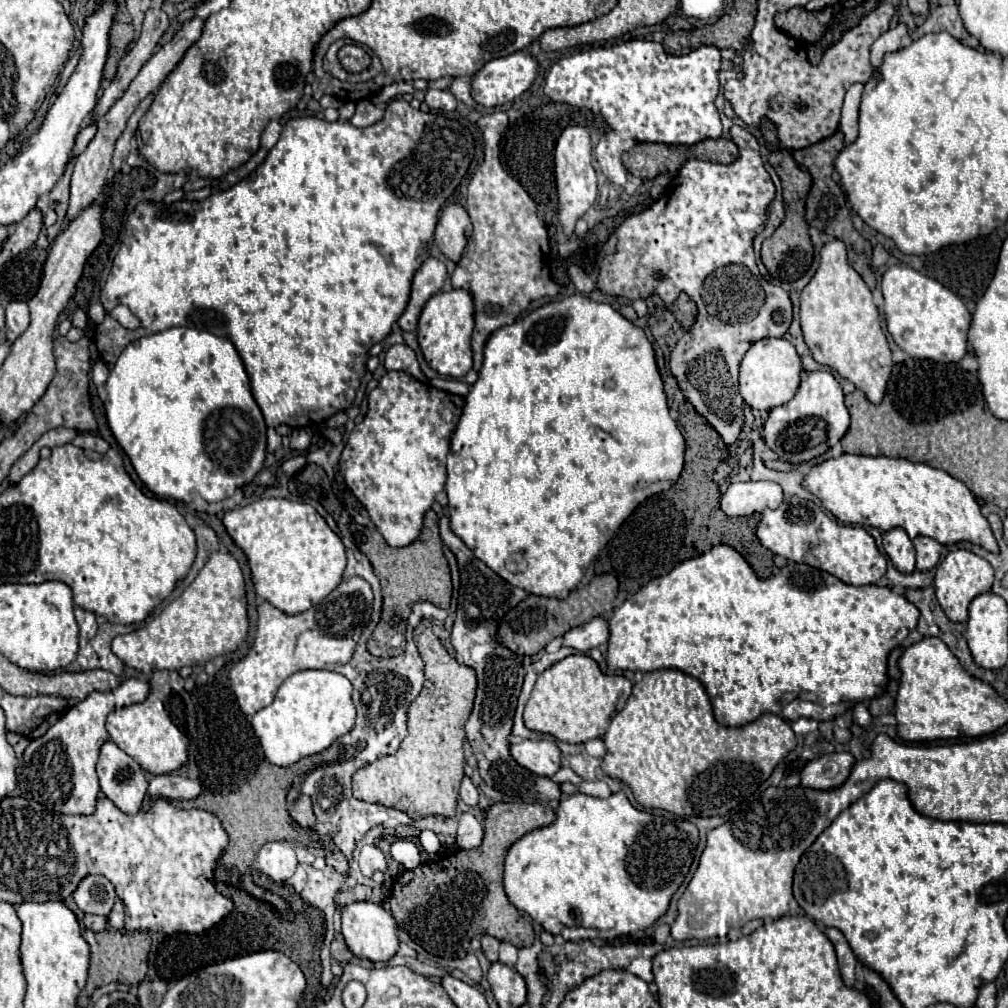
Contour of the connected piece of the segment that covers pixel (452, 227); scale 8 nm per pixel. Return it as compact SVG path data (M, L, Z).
M451 202L441 210L435 230L435 242L449 260L457 262L461 258L471 230L473 226L467 210L459 202Z

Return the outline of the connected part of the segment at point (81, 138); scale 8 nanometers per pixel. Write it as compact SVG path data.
M87 124L87 126L79 132L79 136L77 136L77 144L75 144L75 148L73 148L73 154L71 154L71 156L81 154L81 152L87 148L87 144L91 142L91 138L95 136L95 132L97 132L97 126L95 126L95 124Z

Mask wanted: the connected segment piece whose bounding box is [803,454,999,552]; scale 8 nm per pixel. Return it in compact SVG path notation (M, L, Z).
M841 454L839 458L813 466L805 476L803 486L821 498L823 506L845 524L873 526L883 532L899 526L911 540L929 536L945 546L971 542L989 552L999 552L991 526L981 514L971 490L961 480L927 464L913 464L905 458Z

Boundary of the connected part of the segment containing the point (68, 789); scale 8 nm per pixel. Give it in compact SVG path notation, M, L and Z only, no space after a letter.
M127 678L115 690L91 692L85 700L73 704L61 720L57 720L41 738L31 740L17 762L17 786L25 798L37 800L45 808L61 814L91 814L99 794L95 764L99 748L109 740L105 718L117 706L145 702L151 692L151 682Z

